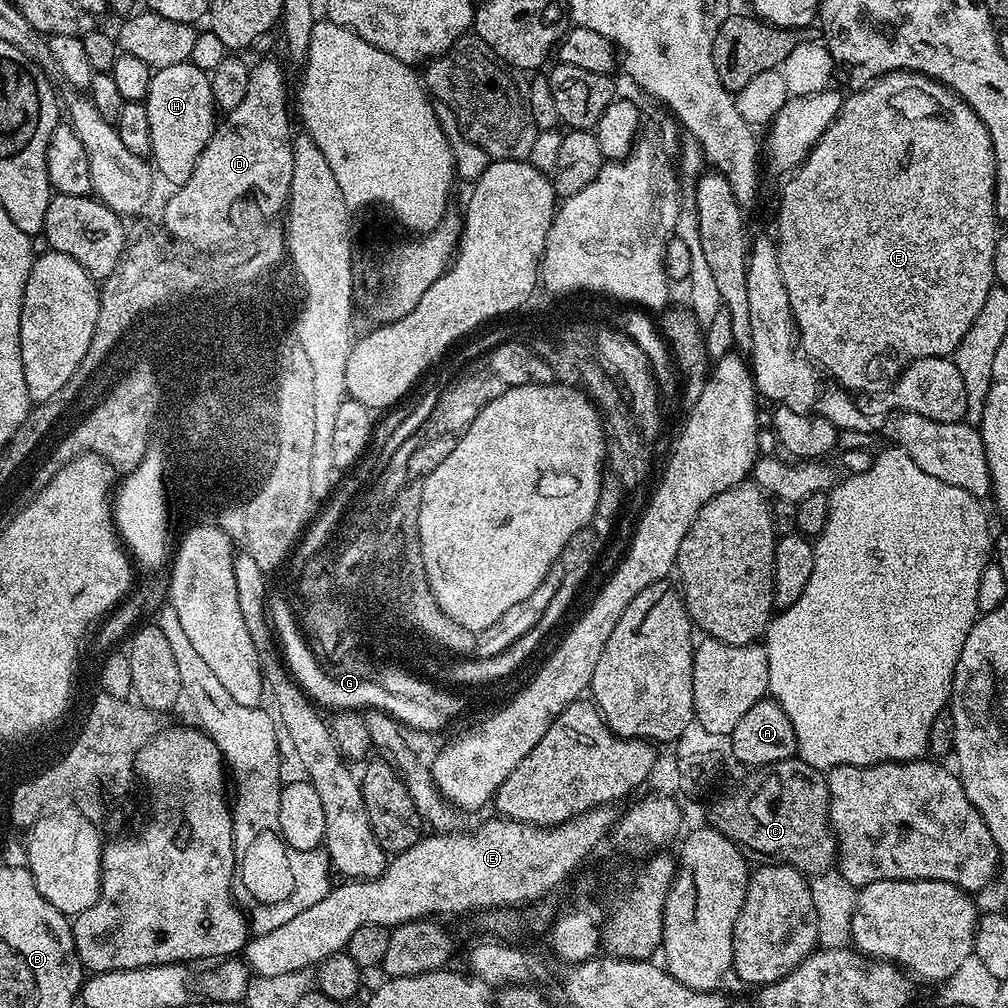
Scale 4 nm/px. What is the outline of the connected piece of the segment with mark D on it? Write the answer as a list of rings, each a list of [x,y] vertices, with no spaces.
[[[264,60],[260,65],[255,65],[250,74],[250,86],[246,86],[246,98],[242,98],[242,102],[238,102],[238,106],[234,106],[234,110],[227,113],[219,121],[218,127],[212,133],[210,142],[202,150],[202,154],[198,158],[198,162],[194,166],[194,174],[190,174],[190,178],[186,178],[184,184],[179,185],[175,189],[176,192],[164,204],[164,224],[168,227],[168,232],[172,236],[177,236],[180,240],[185,240],[188,244],[224,244],[226,240],[226,226],[220,221],[220,216],[224,216],[224,208],[228,208],[228,204],[232,204],[232,200],[236,200],[236,196],[240,196],[240,192],[248,192],[248,188],[260,188],[260,192],[268,192],[268,196],[288,196],[291,190],[291,176],[294,174],[294,150],[292,149],[294,129],[292,130],[292,120],[294,124],[294,116],[288,113],[288,84],[284,81],[284,72],[272,60]]]

